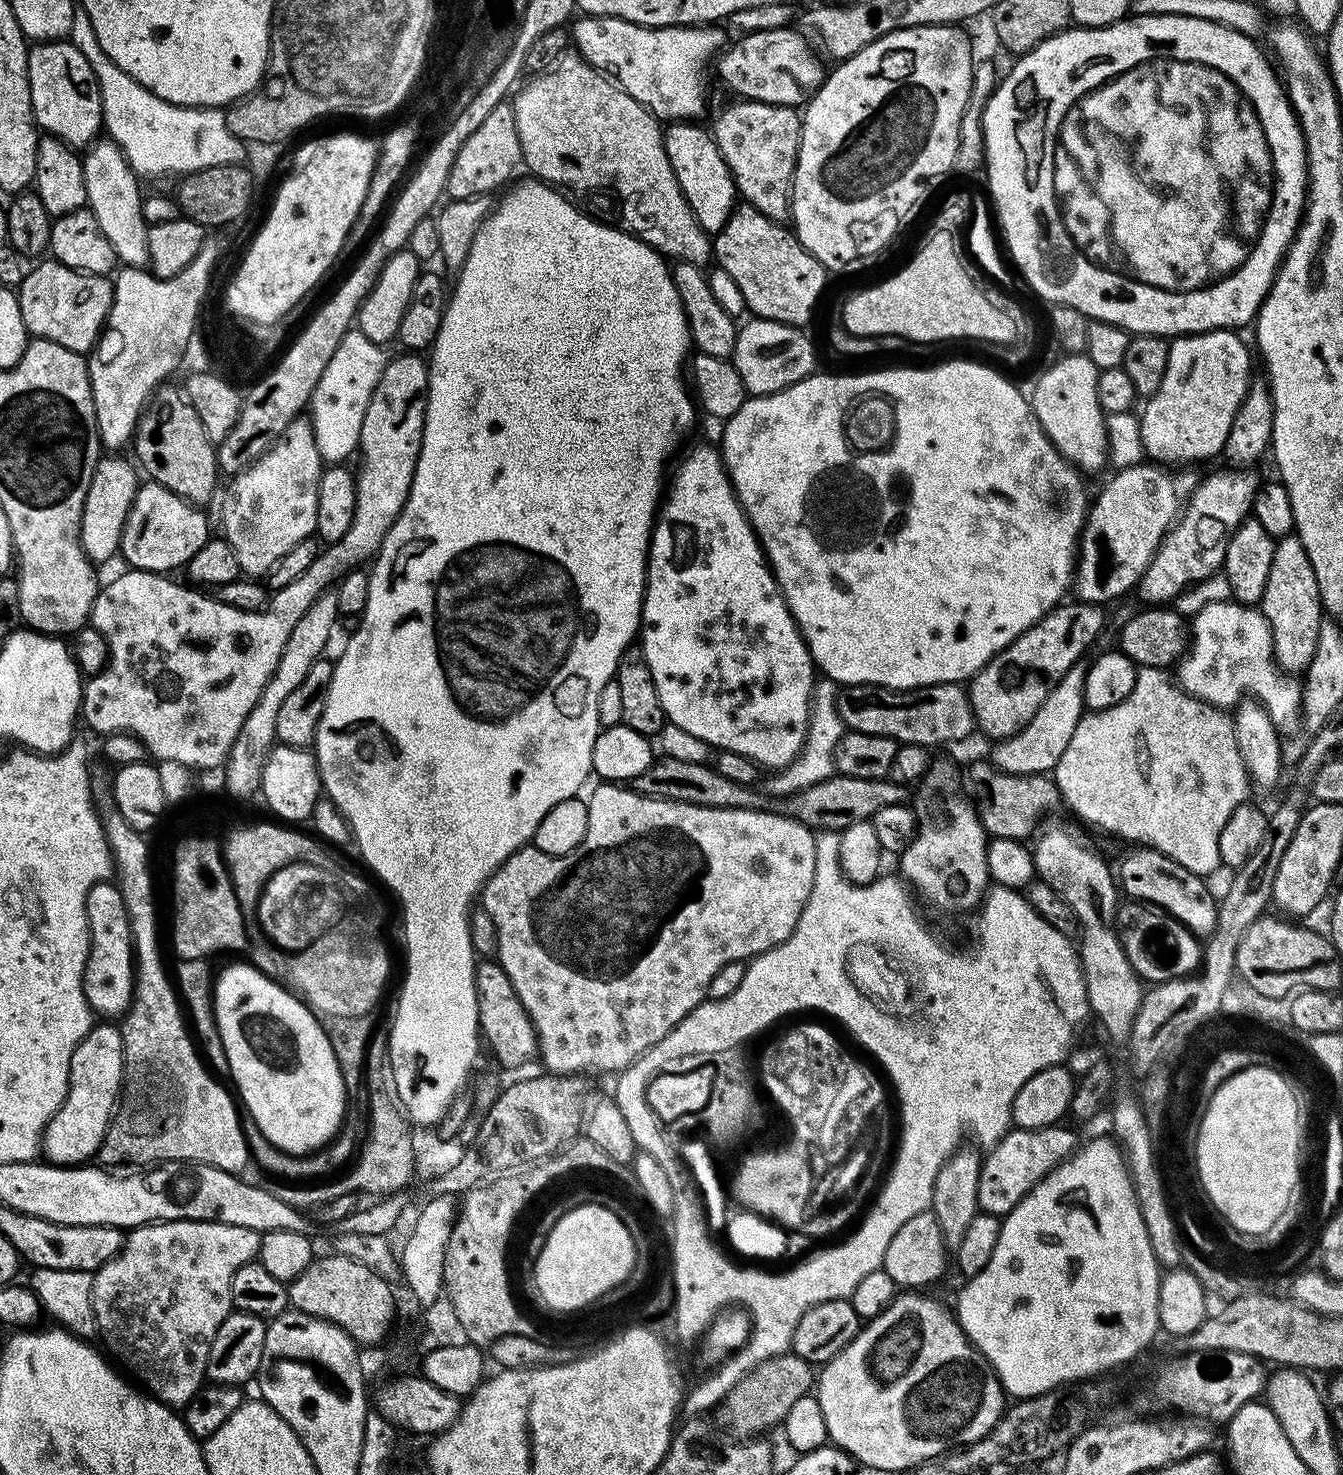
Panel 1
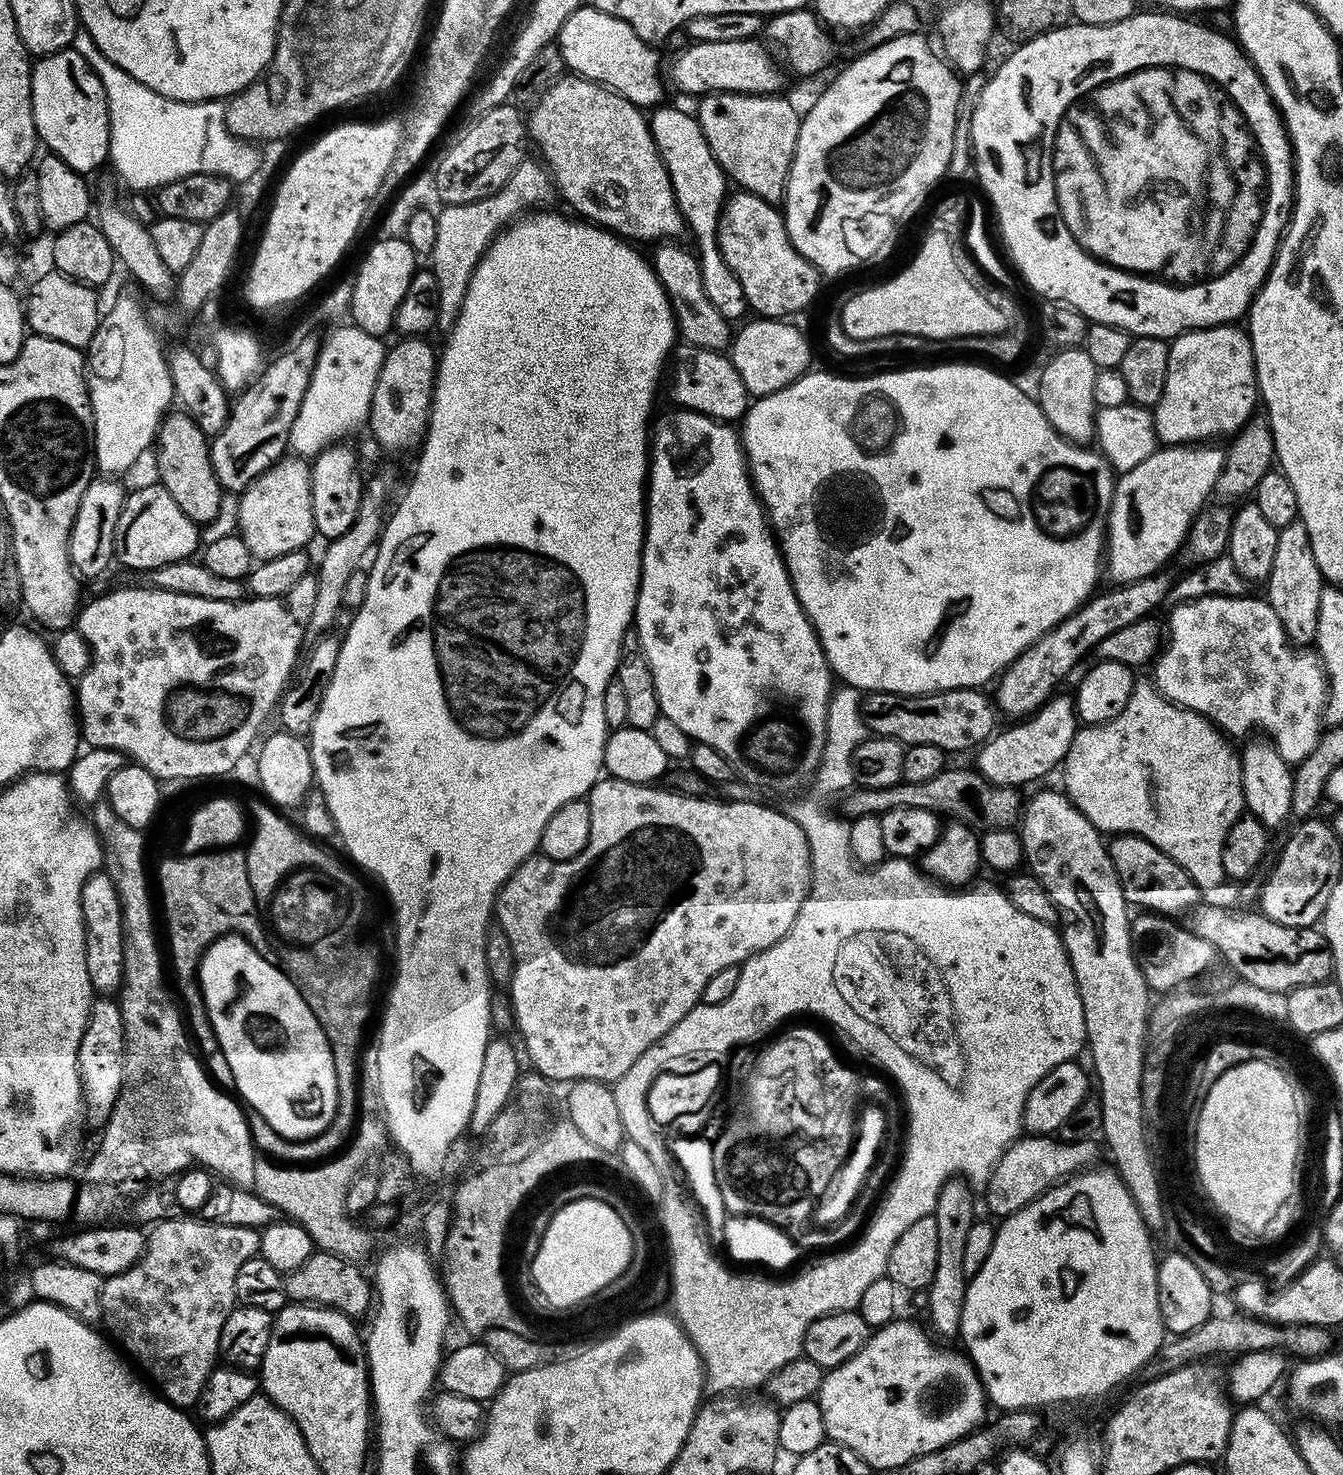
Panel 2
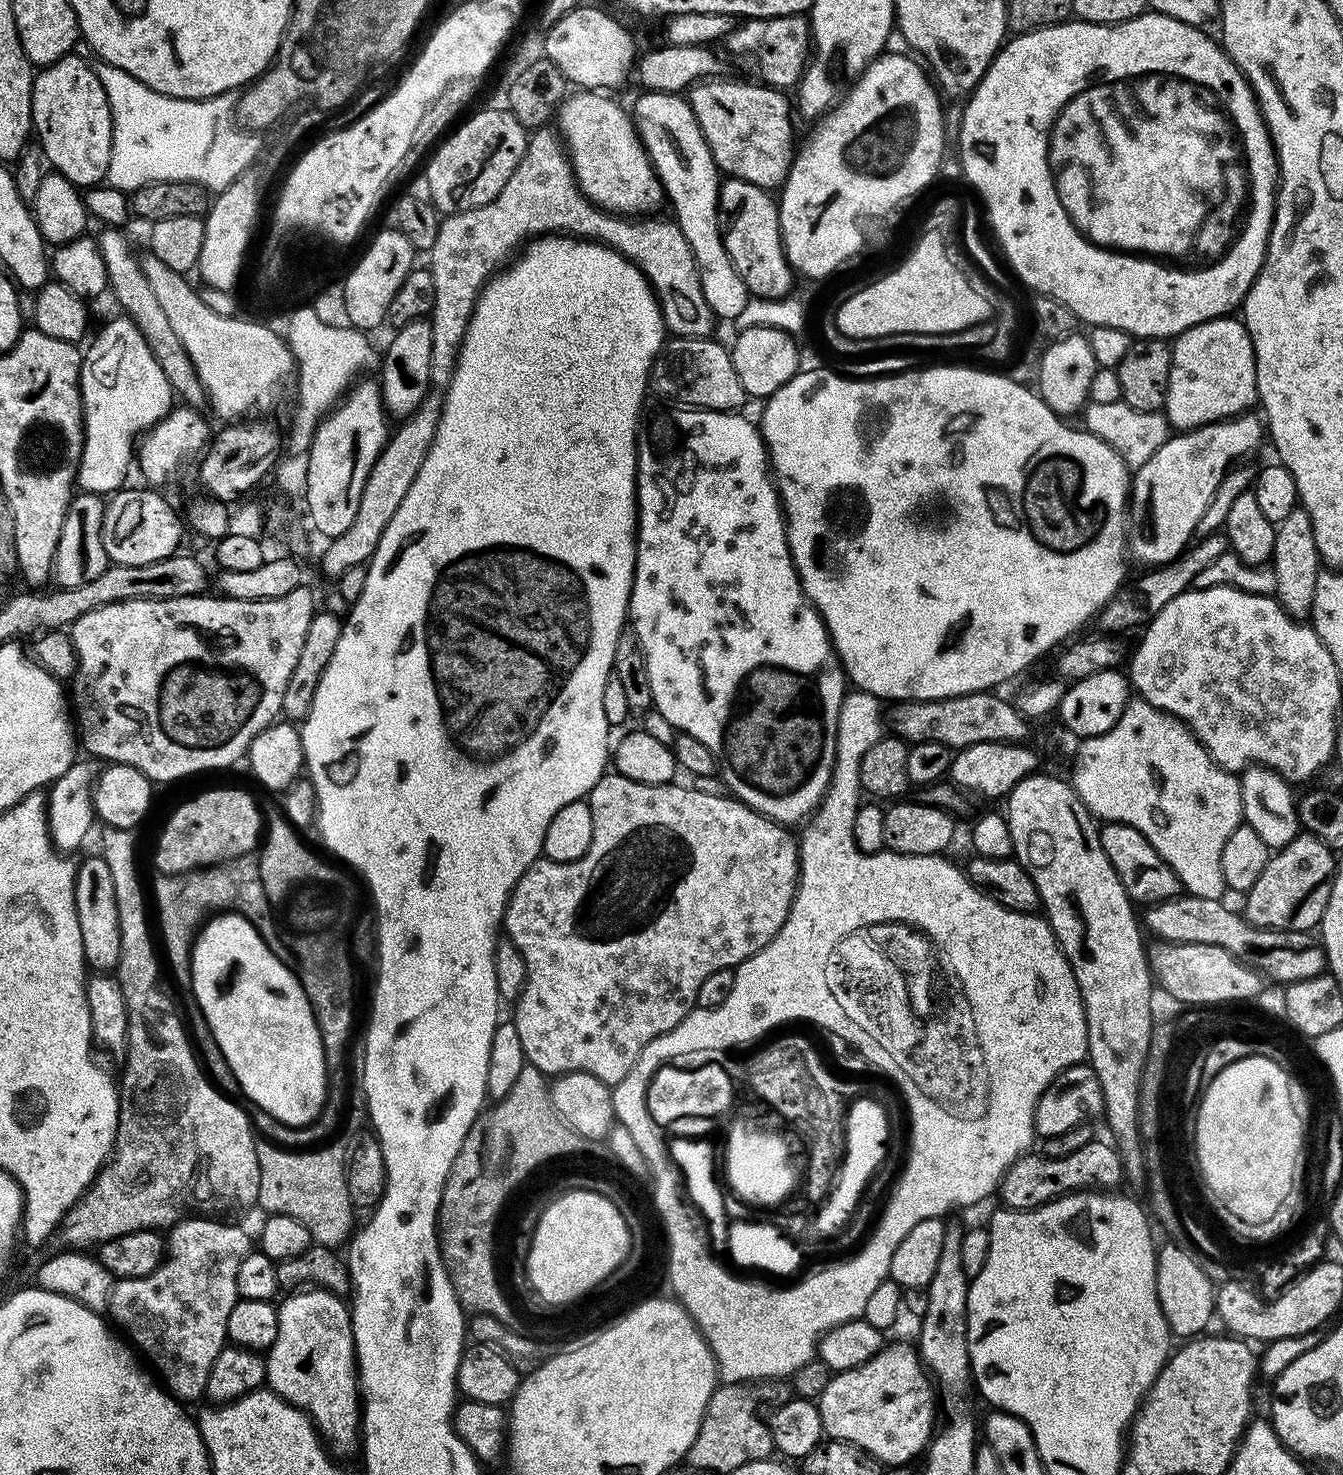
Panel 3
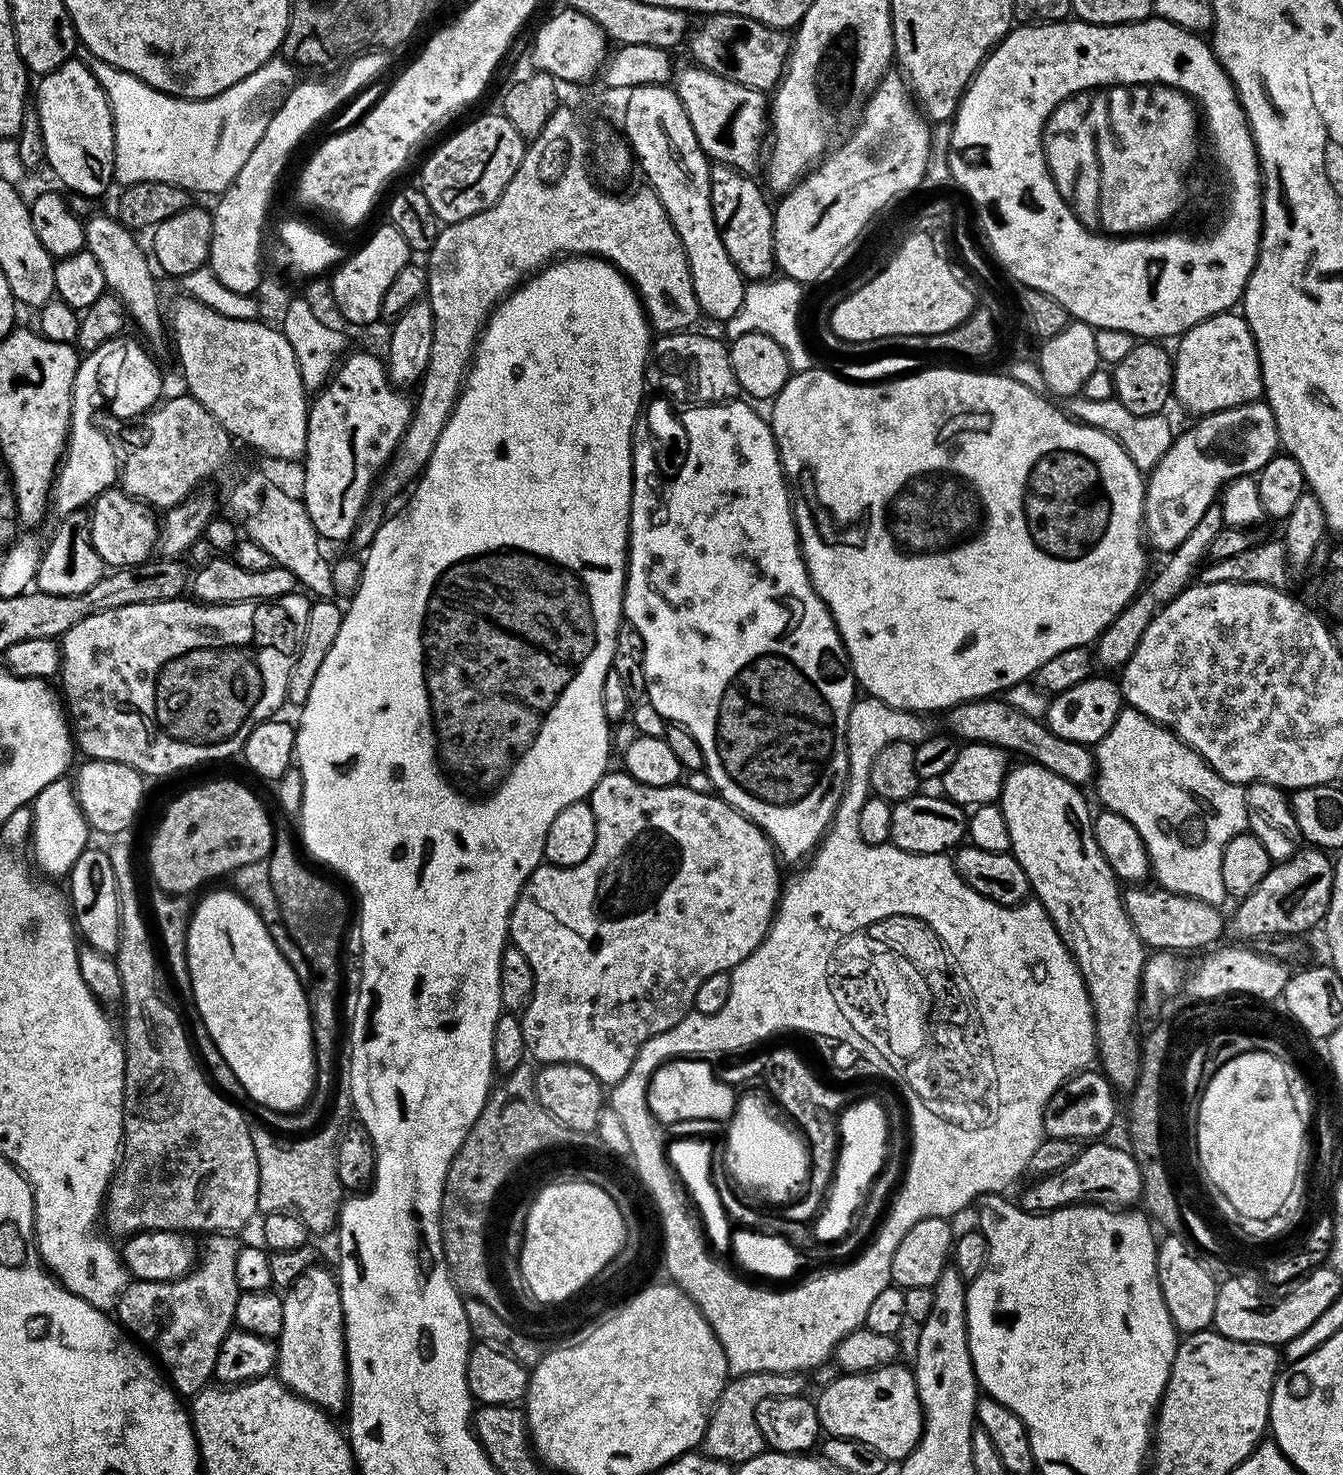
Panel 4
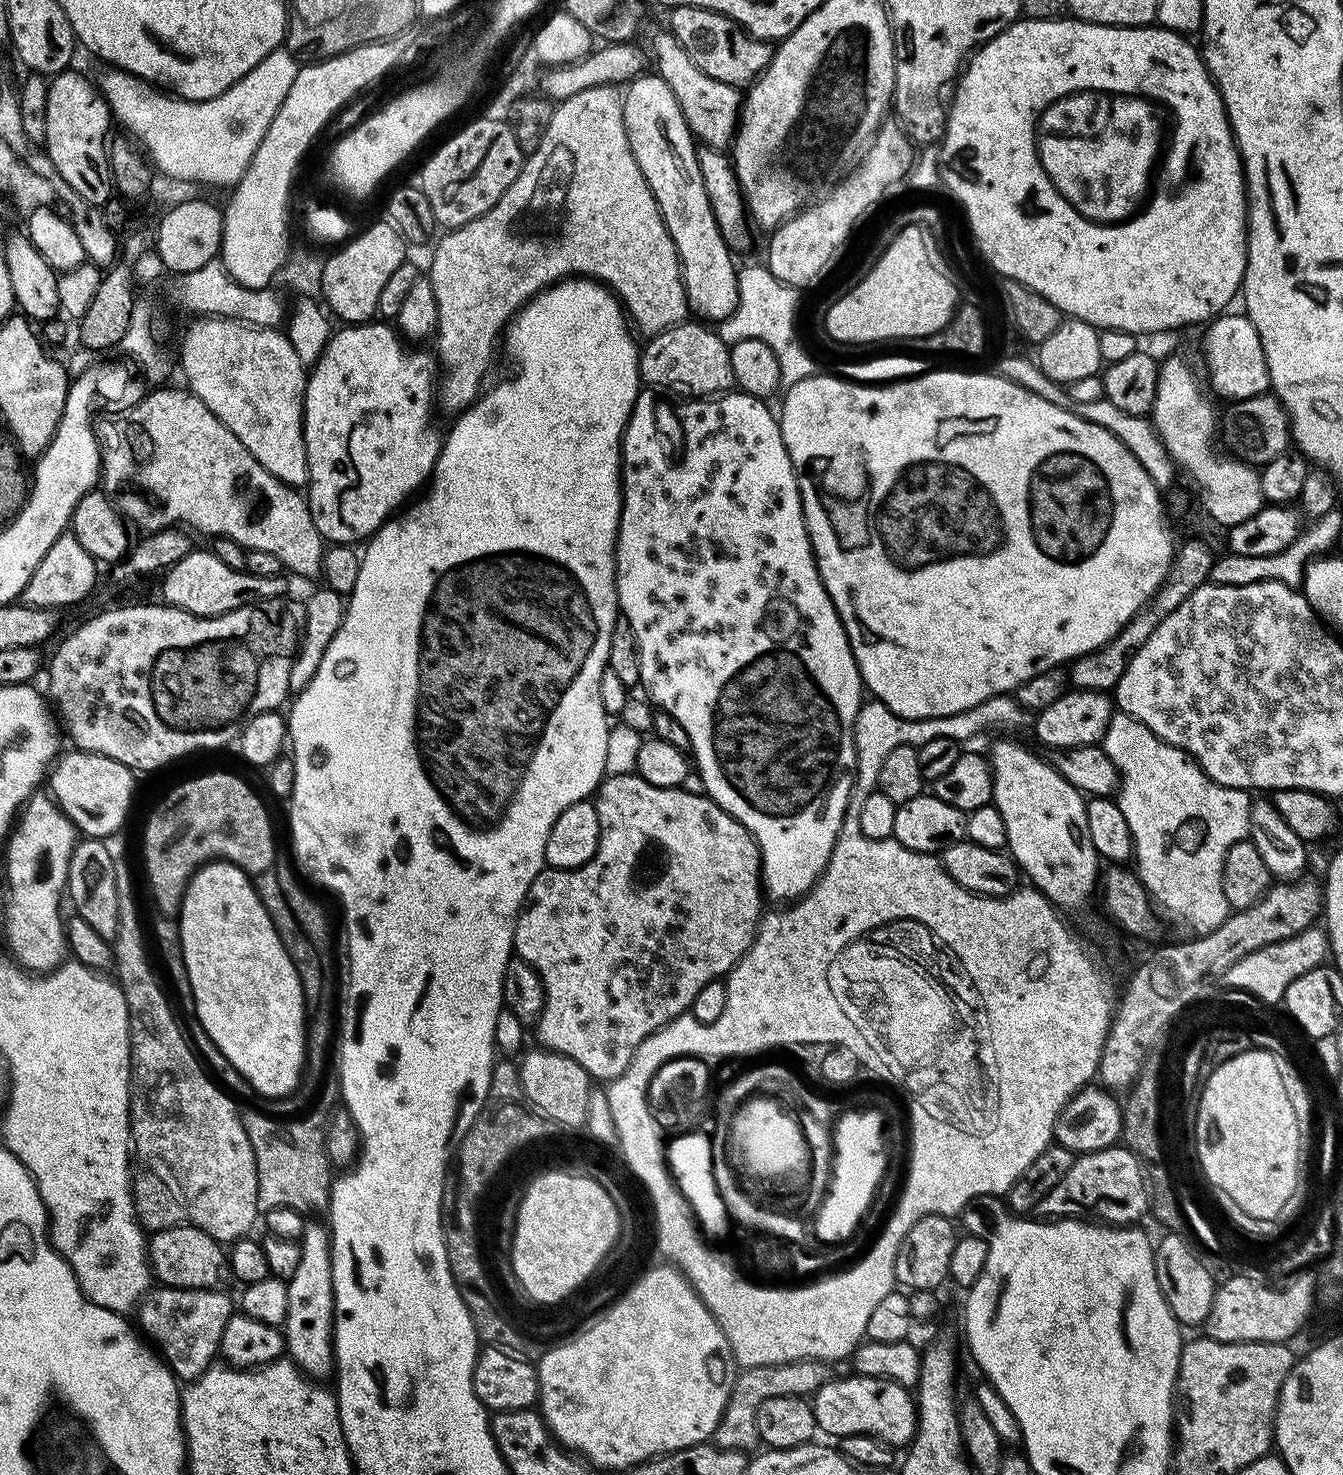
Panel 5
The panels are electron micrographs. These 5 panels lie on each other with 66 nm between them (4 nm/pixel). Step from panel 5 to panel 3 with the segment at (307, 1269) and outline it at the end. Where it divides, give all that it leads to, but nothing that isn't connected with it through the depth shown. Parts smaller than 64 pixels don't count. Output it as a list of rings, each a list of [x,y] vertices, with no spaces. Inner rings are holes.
[[[315,1286],[285,1295],[278,1304],[278,1338],[266,1353],[268,1362],[267,1387],[295,1408],[301,1408],[316,1425],[320,1439],[329,1453],[336,1458],[357,1451],[361,1443],[360,1421],[362,1397],[360,1378],[356,1371],[356,1343],[352,1333],[352,1314],[347,1303],[339,1295]]]

